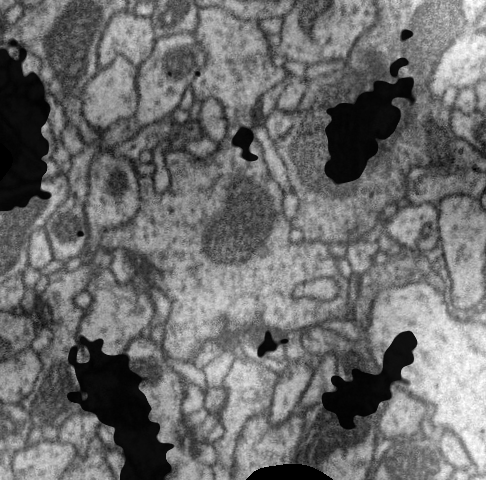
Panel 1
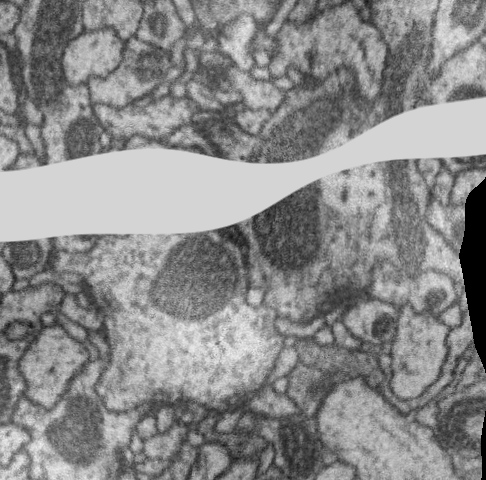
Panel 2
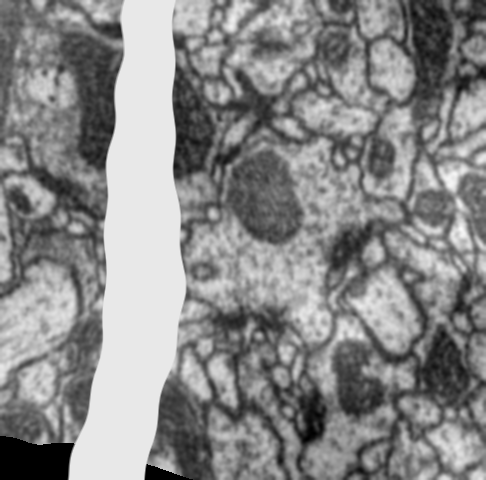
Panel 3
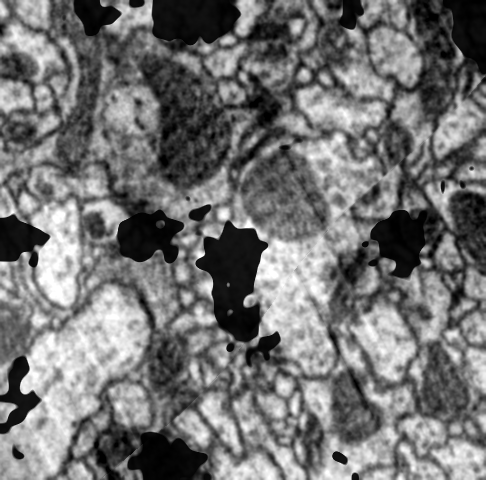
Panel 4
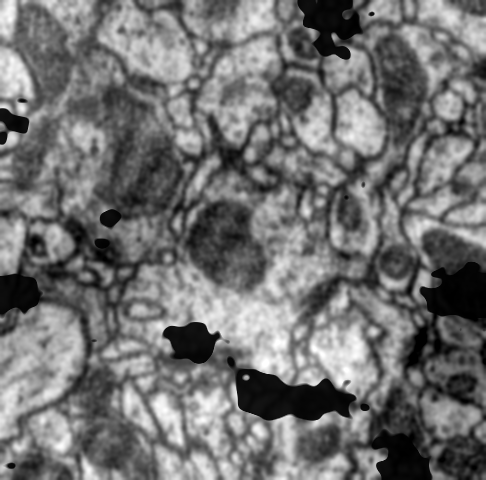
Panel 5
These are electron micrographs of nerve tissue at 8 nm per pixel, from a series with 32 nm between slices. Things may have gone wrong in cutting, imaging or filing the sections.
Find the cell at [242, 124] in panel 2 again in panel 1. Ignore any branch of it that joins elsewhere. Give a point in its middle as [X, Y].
[279, 124]

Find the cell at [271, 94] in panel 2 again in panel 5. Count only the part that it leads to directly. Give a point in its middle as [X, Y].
[179, 110]

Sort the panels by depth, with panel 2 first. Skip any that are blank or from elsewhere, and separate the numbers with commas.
2, 4, 3, 5, 1

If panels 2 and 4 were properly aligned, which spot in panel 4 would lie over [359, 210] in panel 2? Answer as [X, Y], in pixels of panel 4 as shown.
[123, 134]

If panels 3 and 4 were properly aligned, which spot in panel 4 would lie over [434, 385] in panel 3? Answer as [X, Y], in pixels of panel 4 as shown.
[435, 403]

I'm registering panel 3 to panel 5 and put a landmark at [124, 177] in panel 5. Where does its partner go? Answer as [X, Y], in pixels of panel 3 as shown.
[95, 125]

